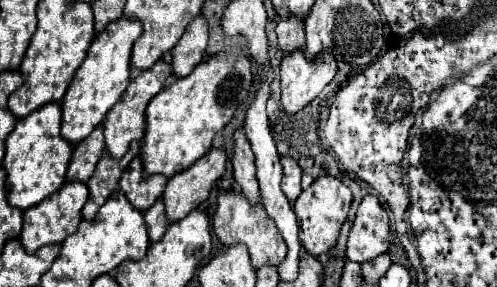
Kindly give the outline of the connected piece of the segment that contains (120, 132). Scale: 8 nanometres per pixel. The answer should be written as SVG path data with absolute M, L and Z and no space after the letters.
M157 60L153 64L153 68L149 70L141 70L129 84L129 88L123 92L121 100L109 110L109 114L105 116L105 144L107 144L107 152L113 156L113 158L121 158L127 150L129 150L129 144L133 140L143 140L145 138L145 108L149 104L149 100L163 90L167 78L171 76L173 68L171 64L167 64L165 60Z

